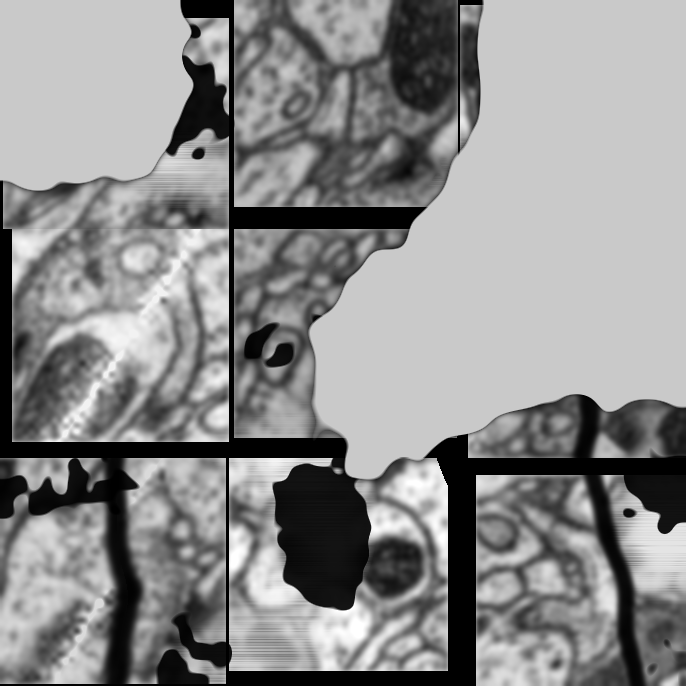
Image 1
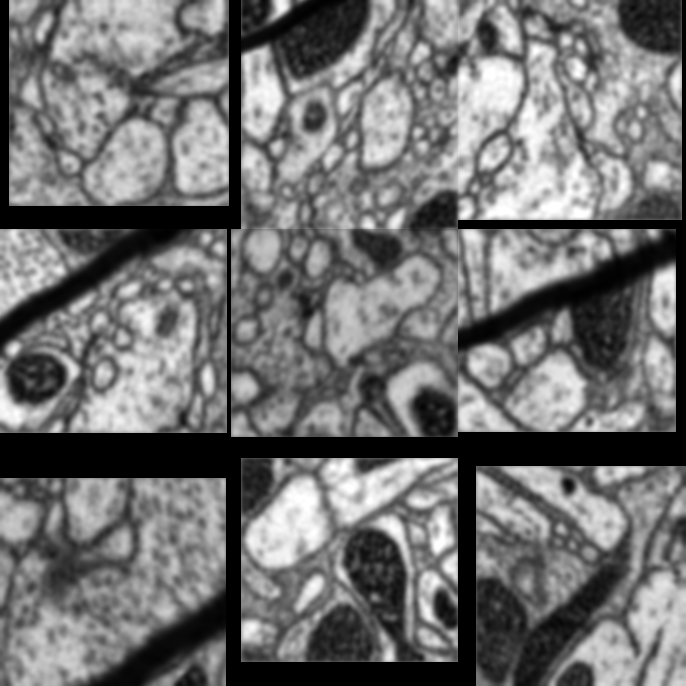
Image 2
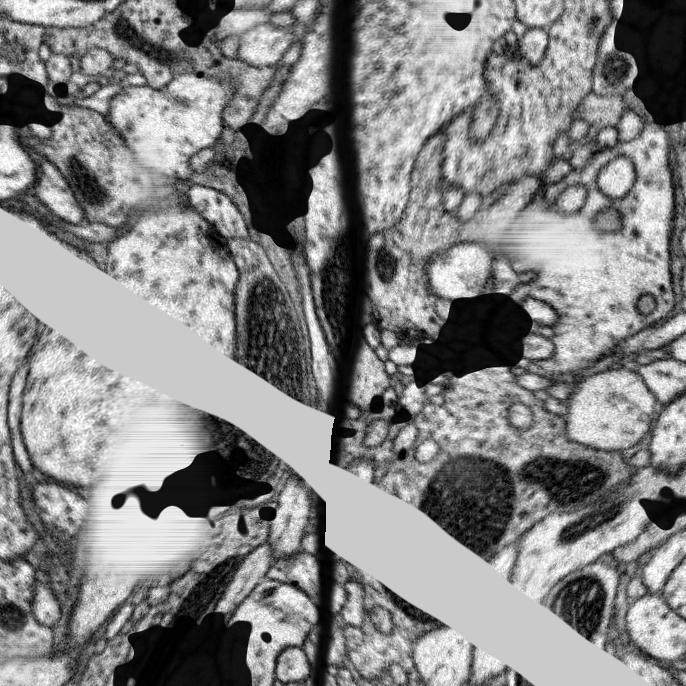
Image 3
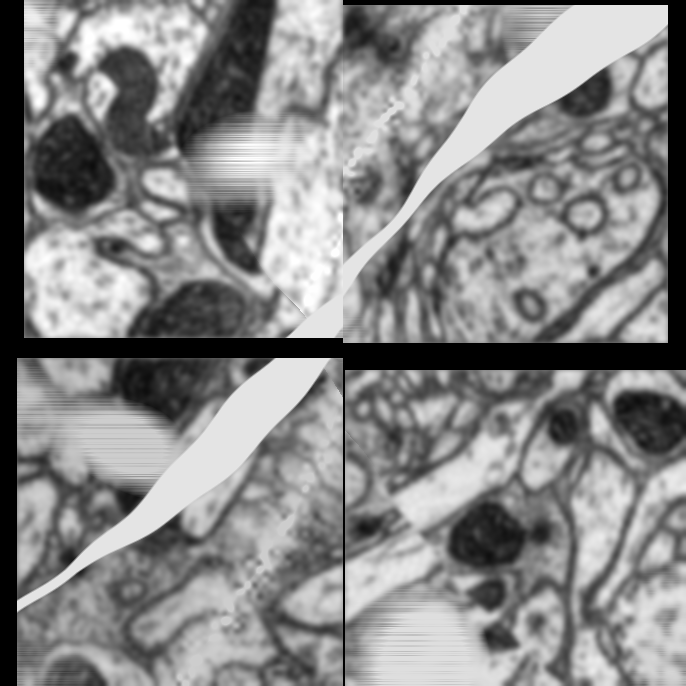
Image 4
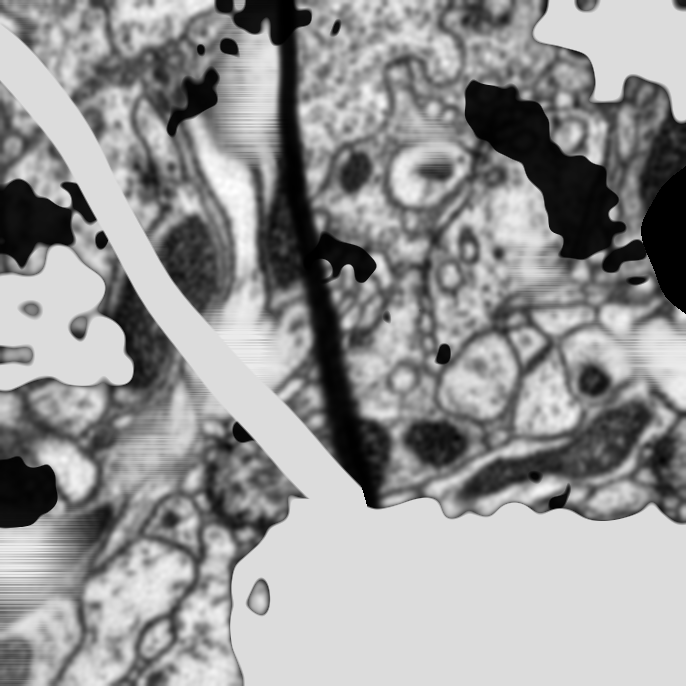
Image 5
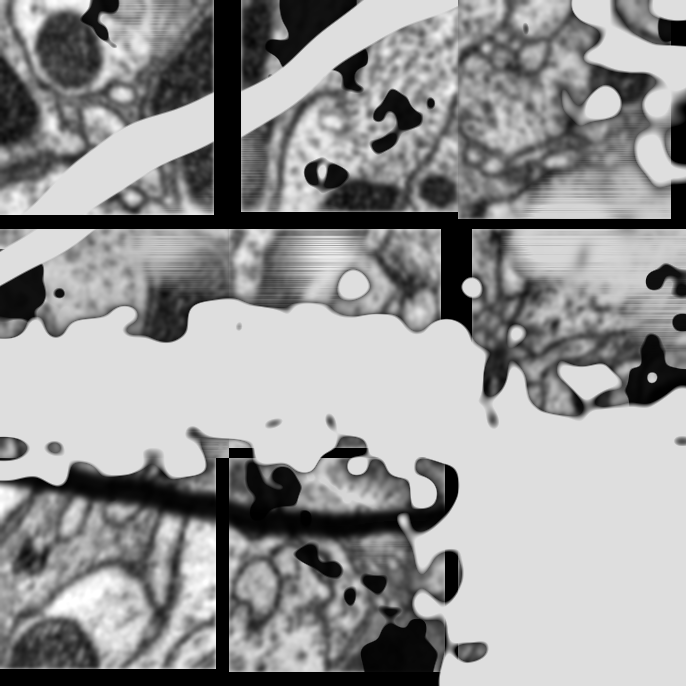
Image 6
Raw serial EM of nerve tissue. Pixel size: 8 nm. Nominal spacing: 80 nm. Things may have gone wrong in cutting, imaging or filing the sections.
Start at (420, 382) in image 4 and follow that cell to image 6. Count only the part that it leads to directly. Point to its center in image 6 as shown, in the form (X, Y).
(419, 314)

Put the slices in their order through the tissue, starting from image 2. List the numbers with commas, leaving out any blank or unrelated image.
2, 5, 3, 6, 1, 4

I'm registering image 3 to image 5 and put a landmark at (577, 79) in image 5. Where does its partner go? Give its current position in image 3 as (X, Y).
(619, 108)

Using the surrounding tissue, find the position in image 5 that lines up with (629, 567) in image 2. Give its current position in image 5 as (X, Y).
(96, 533)

